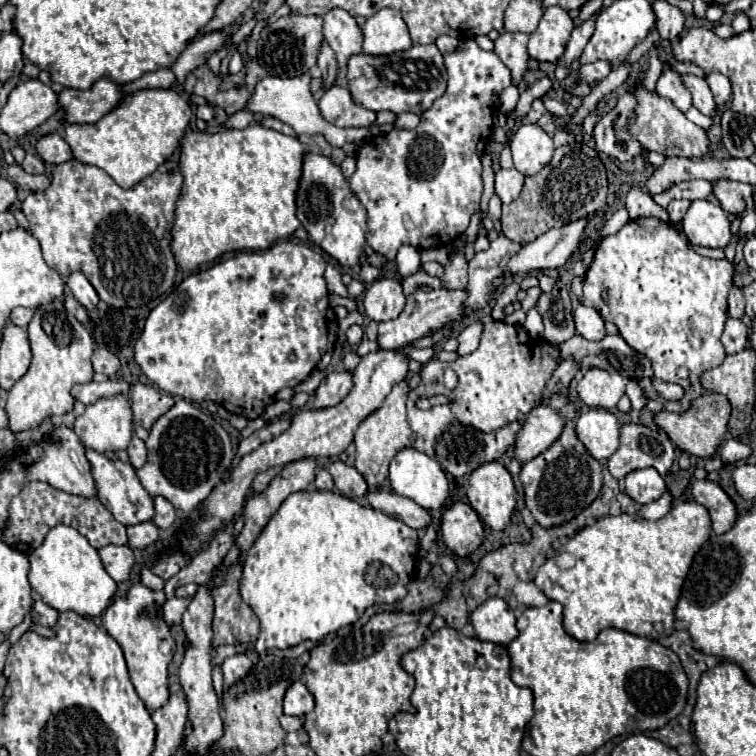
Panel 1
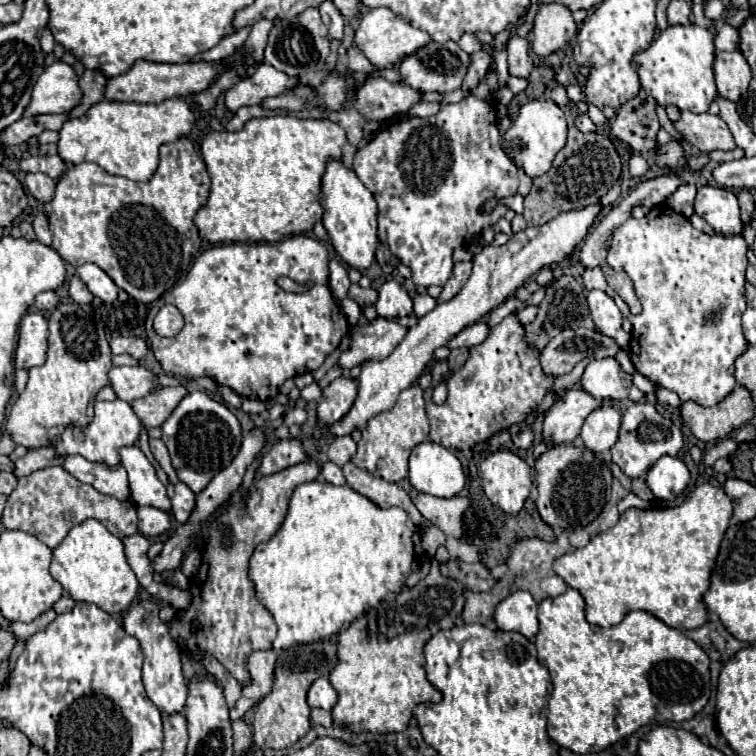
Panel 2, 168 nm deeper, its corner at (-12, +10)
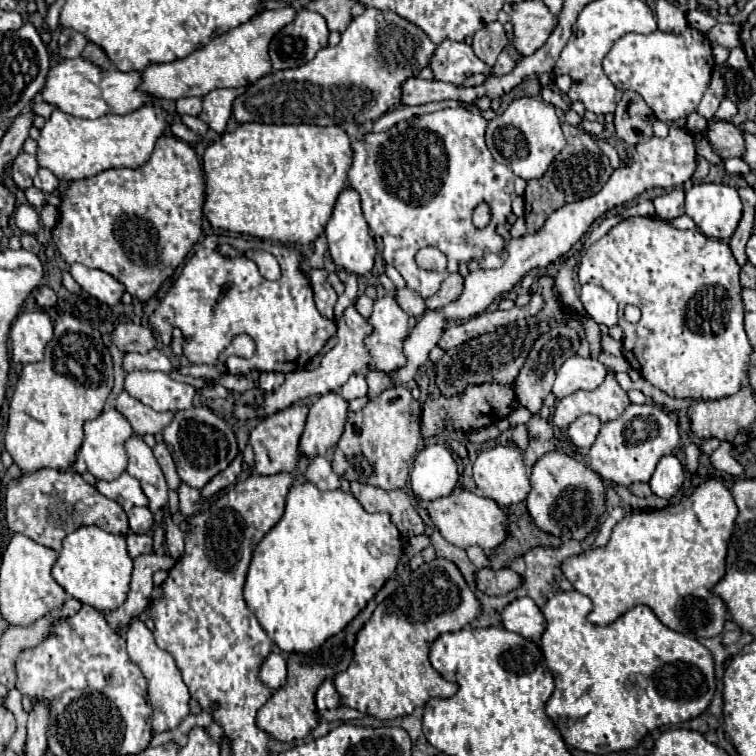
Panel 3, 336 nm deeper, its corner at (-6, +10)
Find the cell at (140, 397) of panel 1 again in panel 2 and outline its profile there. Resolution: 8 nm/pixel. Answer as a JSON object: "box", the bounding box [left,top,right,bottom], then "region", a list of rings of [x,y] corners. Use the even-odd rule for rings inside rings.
{"box":[132,386,186,428],"region":[[[158,386],[148,396],[134,400],[132,408],[146,428],[162,426],[186,392],[184,386]]]}

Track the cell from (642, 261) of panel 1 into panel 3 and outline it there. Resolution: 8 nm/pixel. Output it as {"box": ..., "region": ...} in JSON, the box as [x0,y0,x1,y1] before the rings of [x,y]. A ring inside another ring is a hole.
{"box":[578,218,752,400],"region":[[[628,218],[622,220],[620,224],[616,224],[614,228],[610,228],[608,234],[604,234],[600,240],[596,240],[588,252],[584,254],[582,262],[580,262],[580,270],[578,270],[578,280],[580,284],[598,284],[604,290],[608,290],[612,294],[612,298],[618,302],[618,326],[624,330],[624,338],[622,338],[622,354],[624,358],[632,364],[632,368],[636,368],[640,372],[640,376],[644,380],[648,380],[652,386],[660,388],[662,392],[666,392],[668,396],[674,398],[702,398],[702,400],[718,400],[718,398],[726,398],[736,394],[748,380],[748,370],[750,370],[750,354],[752,354],[752,344],[744,332],[744,304],[742,304],[742,286],[738,282],[738,272],[740,266],[734,260],[728,242],[724,240],[716,240],[716,238],[708,238],[704,236],[700,230],[676,230],[668,224],[664,224],[658,218]],[[632,304],[638,306],[642,310],[642,318],[638,324],[630,324],[624,320],[624,308]]]}

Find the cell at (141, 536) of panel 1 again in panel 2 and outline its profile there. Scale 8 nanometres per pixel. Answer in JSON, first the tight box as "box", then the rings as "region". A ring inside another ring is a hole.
{"box":[138,506,170,538],"region":[[[142,506],[138,508],[138,530],[146,538],[158,538],[160,534],[170,530],[170,516],[164,510]]]}

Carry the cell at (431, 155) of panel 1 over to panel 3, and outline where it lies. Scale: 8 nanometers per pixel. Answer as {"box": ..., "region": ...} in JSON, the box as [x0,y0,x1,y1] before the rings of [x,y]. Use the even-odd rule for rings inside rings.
{"box":[348,108,514,298],"region":[[[444,108],[404,120],[388,132],[370,132],[352,144],[354,162],[348,172],[348,184],[360,194],[362,212],[370,226],[370,233],[379,245],[385,263],[394,266],[406,280],[406,286],[422,298],[430,298],[446,276],[458,272],[462,262],[480,262],[486,252],[494,252],[498,256],[504,252],[506,244],[504,238],[496,234],[496,226],[504,224],[512,214],[510,204],[514,196],[514,172],[492,158],[484,144],[486,126],[488,120],[478,112],[474,114],[464,108]],[[482,202],[490,206],[492,218],[490,224],[480,230],[472,224],[472,210]],[[424,246],[434,246],[448,256],[448,272],[426,272],[416,268],[414,254]]]}

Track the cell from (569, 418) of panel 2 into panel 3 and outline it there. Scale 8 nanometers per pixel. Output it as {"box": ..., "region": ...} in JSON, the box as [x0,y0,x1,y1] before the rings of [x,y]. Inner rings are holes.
{"box":[552,368,630,430],"region":[[[606,368],[606,380],[590,392],[578,390],[562,400],[556,402],[552,422],[554,426],[566,430],[578,416],[582,414],[596,414],[602,422],[616,420],[626,406],[630,406],[630,398],[626,390],[620,388],[616,382],[616,372],[612,368]]]}

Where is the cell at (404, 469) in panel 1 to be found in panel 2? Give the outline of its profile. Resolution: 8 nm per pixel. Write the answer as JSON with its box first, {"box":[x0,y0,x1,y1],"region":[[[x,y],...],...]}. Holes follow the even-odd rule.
{"box":[408,440,466,498],"region":[[[428,440],[418,444],[412,450],[408,464],[408,480],[418,492],[452,498],[466,484],[460,460],[440,444]]]}

